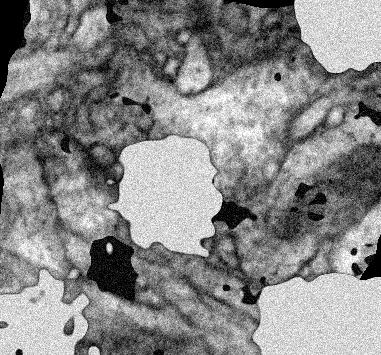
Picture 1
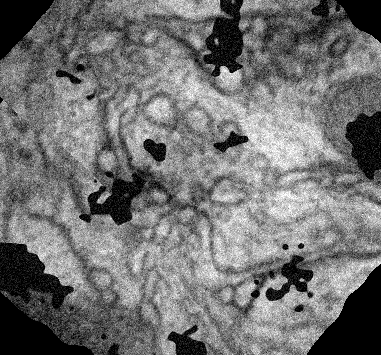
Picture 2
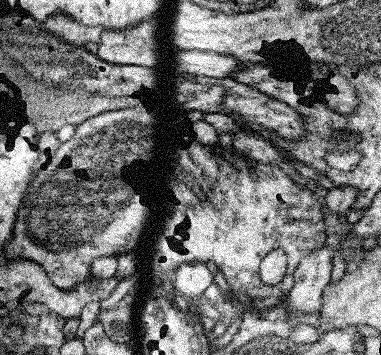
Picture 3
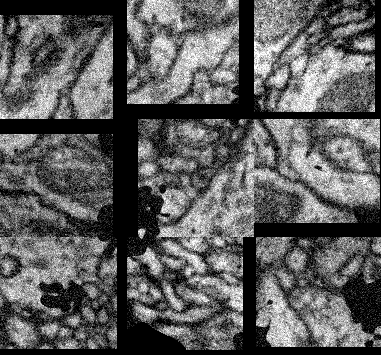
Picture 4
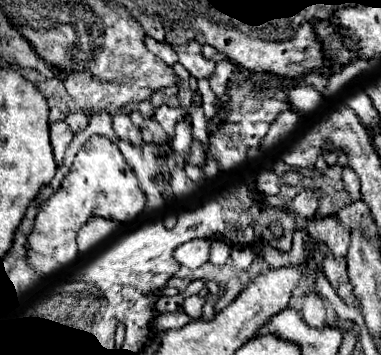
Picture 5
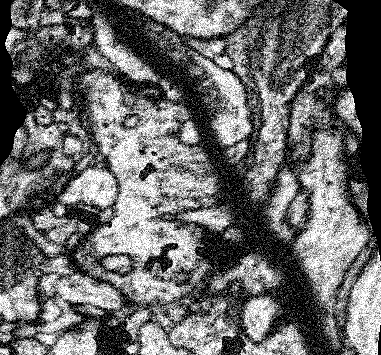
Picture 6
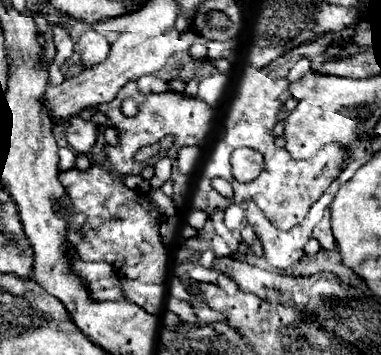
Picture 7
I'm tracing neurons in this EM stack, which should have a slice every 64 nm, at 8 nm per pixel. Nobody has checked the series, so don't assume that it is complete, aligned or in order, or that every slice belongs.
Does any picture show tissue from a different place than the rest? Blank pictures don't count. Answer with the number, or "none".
none

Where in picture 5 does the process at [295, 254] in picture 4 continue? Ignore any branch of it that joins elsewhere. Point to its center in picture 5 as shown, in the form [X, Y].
[306, 204]

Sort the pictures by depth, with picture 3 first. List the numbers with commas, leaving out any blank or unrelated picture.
3, 6, 1, 4, 7, 2, 5

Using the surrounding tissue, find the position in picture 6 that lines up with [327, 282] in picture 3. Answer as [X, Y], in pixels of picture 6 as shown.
[99, 307]

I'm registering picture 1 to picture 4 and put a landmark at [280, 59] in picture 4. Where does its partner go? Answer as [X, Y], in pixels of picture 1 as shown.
[320, 100]

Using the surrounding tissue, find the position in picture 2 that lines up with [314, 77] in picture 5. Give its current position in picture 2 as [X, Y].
[43, 227]

